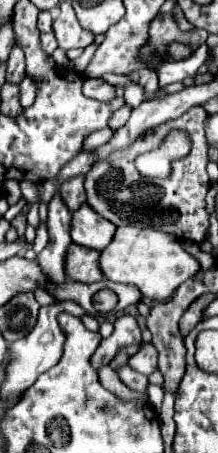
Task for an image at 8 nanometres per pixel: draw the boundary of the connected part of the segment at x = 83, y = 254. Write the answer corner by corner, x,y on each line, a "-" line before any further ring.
71,243
65,255
65,275
69,281
81,283
101,281
103,273
99,269
99,251

